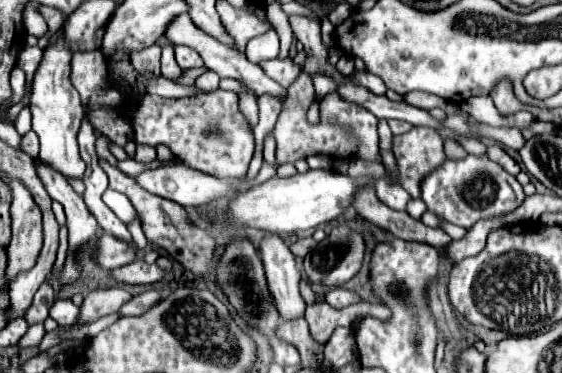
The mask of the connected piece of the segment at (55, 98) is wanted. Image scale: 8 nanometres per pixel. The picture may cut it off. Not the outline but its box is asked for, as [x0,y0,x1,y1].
[31,36,85,178]

